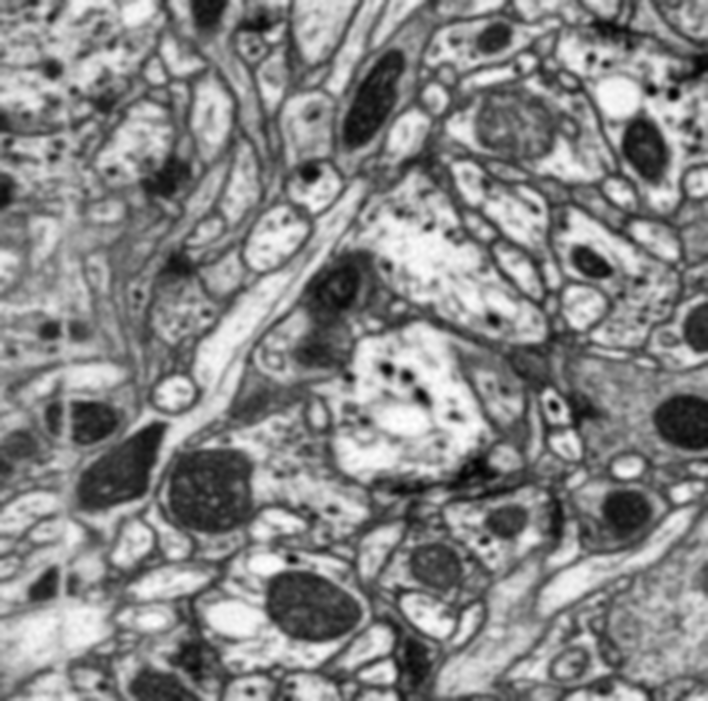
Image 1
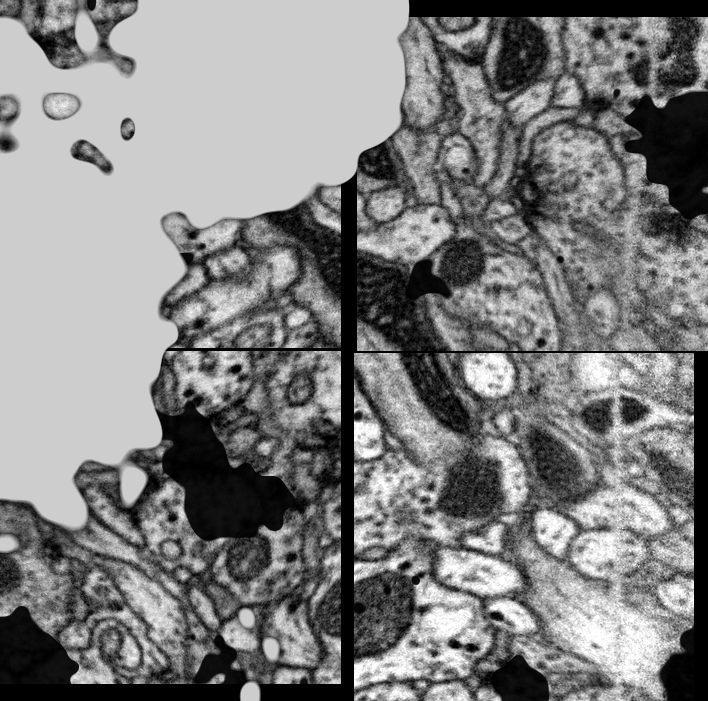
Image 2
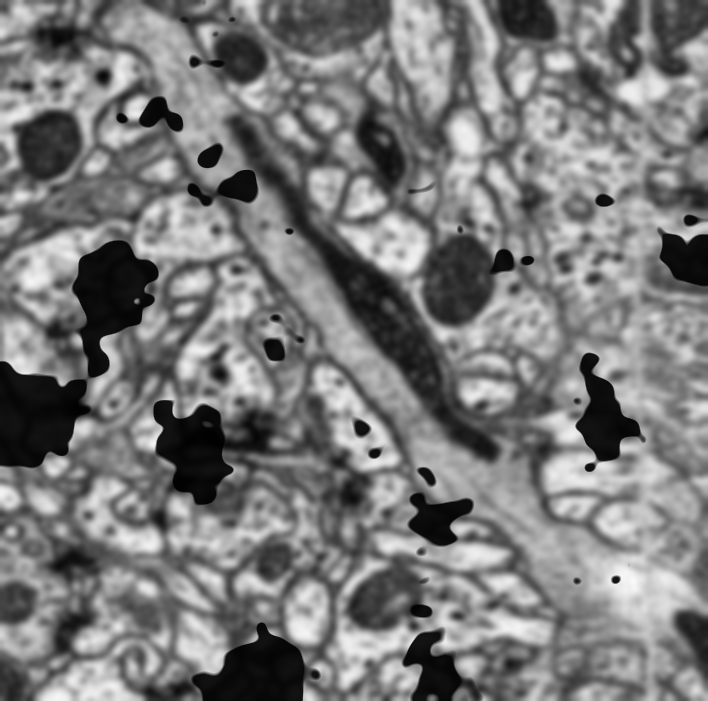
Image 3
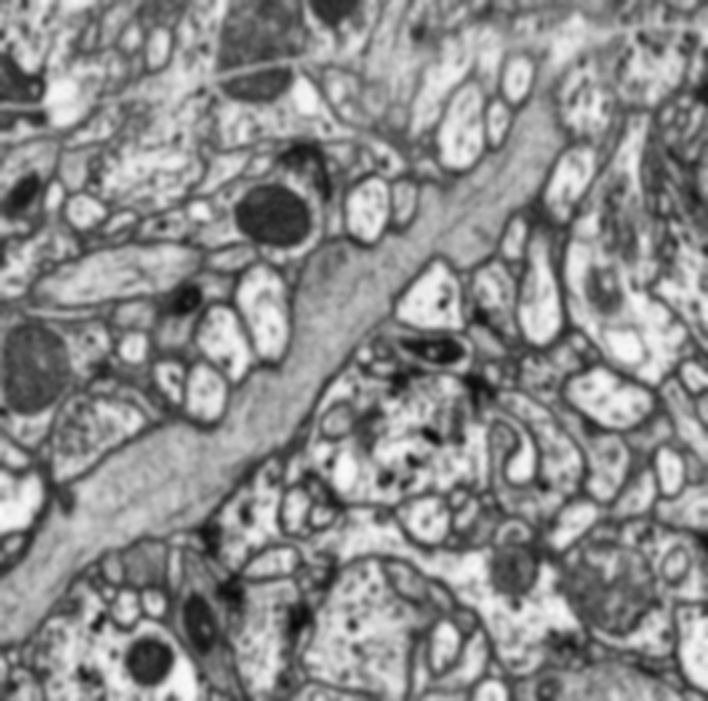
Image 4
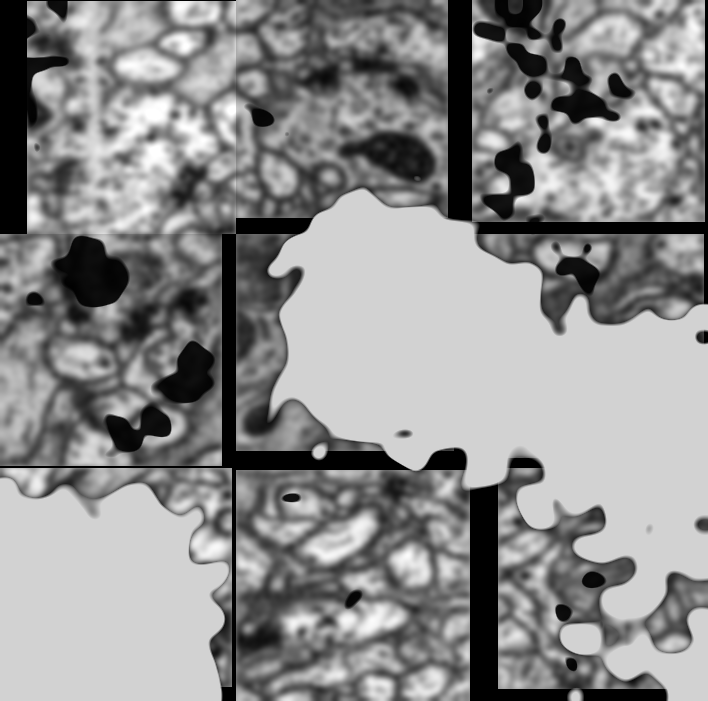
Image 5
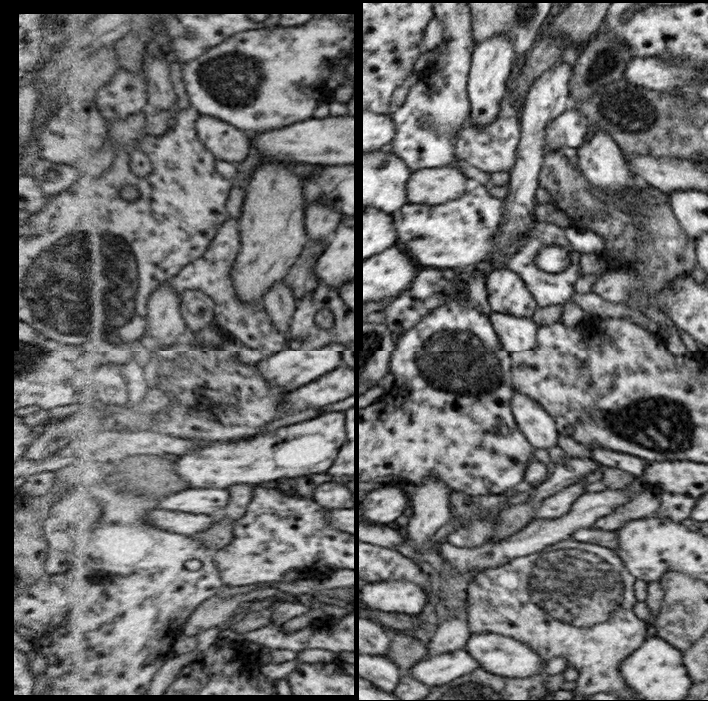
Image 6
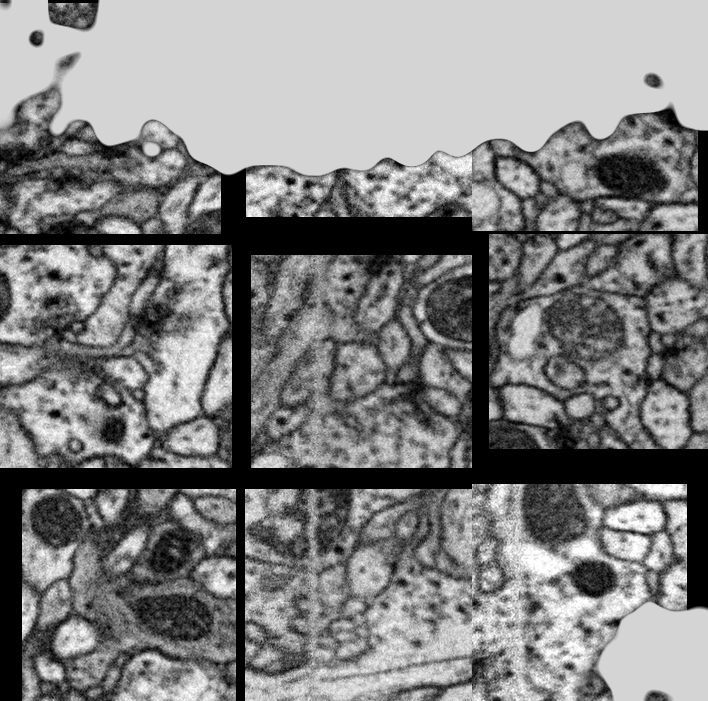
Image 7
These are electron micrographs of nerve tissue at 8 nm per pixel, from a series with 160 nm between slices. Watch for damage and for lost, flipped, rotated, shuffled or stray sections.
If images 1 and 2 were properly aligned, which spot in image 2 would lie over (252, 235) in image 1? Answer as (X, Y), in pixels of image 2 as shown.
(455, 221)

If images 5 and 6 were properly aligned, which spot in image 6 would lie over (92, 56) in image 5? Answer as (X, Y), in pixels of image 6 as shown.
(79, 518)

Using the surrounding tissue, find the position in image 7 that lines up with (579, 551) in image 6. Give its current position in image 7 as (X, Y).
(592, 293)

